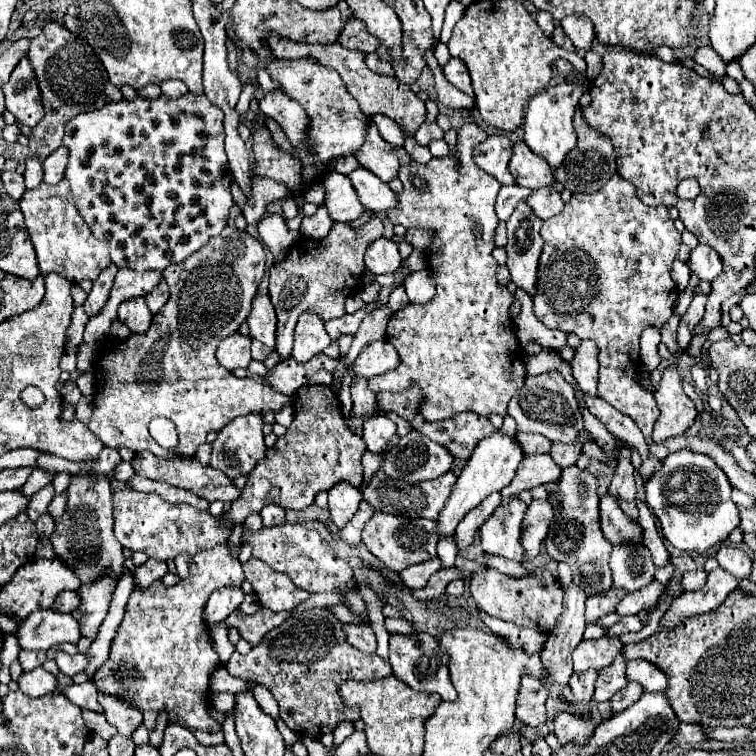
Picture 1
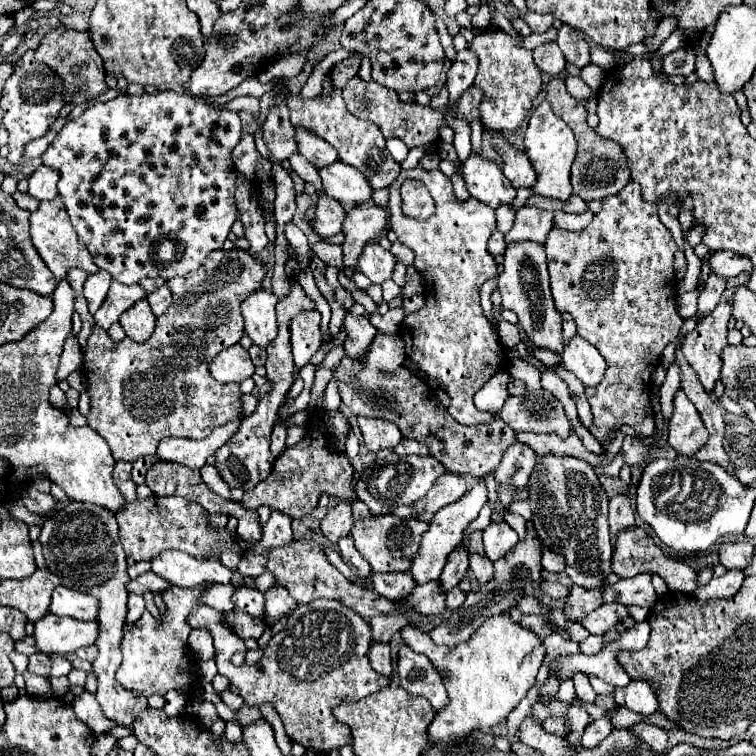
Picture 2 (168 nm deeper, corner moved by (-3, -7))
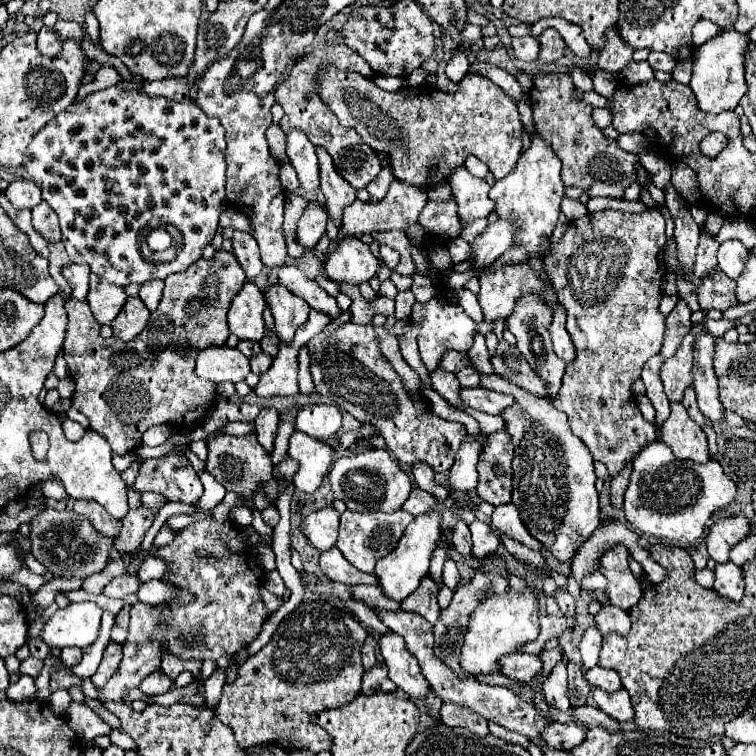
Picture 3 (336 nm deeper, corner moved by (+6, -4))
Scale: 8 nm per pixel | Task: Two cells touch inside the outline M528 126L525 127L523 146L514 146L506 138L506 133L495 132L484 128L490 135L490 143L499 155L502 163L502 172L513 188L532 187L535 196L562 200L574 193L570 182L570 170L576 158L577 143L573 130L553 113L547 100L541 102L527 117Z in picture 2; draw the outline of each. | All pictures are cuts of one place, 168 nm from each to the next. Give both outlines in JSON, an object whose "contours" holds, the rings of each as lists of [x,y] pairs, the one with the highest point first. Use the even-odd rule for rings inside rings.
{"contours":[[[[547,100],[530,111],[527,120],[529,123],[525,127],[523,147],[537,174],[537,180],[534,181],[532,187],[533,194],[565,202],[574,193],[570,182],[570,170],[576,158],[577,148],[573,130],[556,113],[553,113]]],[[[484,128],[484,131],[491,137],[491,146],[495,148],[495,152],[503,162],[502,172],[511,186],[516,189],[533,187],[534,181],[537,180],[537,174],[534,172],[524,147],[510,144],[506,133],[495,132],[487,128]]]]}

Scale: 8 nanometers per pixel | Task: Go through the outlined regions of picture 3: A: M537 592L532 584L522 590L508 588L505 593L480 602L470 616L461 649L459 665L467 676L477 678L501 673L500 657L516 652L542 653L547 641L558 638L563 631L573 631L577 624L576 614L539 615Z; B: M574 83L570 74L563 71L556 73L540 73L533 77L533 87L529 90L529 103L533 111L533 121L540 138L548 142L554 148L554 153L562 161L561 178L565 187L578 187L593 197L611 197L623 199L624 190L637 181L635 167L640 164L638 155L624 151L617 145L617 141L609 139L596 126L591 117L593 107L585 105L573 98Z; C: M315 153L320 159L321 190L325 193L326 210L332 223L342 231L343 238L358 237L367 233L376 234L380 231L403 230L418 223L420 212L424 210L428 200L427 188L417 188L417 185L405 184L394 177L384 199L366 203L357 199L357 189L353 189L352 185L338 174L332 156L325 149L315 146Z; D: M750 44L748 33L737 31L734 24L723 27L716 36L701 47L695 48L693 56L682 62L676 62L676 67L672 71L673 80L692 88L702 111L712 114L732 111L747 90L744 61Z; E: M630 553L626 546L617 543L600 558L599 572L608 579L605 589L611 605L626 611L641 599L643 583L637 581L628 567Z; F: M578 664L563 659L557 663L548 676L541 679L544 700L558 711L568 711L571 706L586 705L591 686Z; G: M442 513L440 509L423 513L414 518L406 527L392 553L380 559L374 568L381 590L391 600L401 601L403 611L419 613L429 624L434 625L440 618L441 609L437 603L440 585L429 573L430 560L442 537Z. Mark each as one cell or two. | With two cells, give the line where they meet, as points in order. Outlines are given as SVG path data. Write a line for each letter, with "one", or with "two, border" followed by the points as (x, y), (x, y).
A: two, border (539, 615), (538, 623), (540, 627), (536, 638), (524, 644), (519, 651)
B: one
C: two, border (356, 199), (342, 211), (340, 227)
D: two, border (693, 56), (692, 70), (689, 84)
E: one
F: two, border (568, 661), (566, 663), (567, 696), (571, 705)
G: two, border (428, 573), (419, 581), (415, 590), (401, 601)

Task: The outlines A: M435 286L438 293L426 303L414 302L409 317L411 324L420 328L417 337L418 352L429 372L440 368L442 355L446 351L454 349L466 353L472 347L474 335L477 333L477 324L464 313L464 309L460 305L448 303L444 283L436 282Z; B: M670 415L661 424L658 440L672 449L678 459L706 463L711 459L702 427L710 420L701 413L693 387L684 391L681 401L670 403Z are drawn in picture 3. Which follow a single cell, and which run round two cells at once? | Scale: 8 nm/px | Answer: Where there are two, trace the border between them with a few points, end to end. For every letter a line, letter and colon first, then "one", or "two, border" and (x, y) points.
A: one
B: two, border (679, 401), (687, 414), (701, 427)

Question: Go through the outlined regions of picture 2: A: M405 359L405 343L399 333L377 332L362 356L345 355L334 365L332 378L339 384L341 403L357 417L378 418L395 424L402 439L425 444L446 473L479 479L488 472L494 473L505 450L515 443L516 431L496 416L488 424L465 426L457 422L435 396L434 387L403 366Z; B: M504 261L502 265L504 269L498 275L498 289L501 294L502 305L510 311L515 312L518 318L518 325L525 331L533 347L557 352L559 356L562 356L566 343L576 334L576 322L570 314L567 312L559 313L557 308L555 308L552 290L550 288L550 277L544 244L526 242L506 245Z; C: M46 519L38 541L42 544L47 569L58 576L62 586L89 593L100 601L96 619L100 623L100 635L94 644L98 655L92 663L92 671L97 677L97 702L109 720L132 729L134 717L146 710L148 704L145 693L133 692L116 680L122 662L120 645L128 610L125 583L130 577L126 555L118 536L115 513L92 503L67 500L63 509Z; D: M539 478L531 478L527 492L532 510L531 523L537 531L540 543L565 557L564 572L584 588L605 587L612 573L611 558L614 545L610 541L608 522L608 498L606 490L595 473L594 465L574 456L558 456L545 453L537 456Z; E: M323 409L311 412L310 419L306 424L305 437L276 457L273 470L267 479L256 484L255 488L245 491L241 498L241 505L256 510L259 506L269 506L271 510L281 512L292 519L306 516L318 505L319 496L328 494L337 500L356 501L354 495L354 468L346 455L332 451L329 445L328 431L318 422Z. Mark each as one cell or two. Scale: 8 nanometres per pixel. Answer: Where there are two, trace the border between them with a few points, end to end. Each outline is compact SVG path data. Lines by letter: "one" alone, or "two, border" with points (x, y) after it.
A: one
B: two, border (561, 313), (561, 334), (565, 343)
C: one
D: one
E: one

